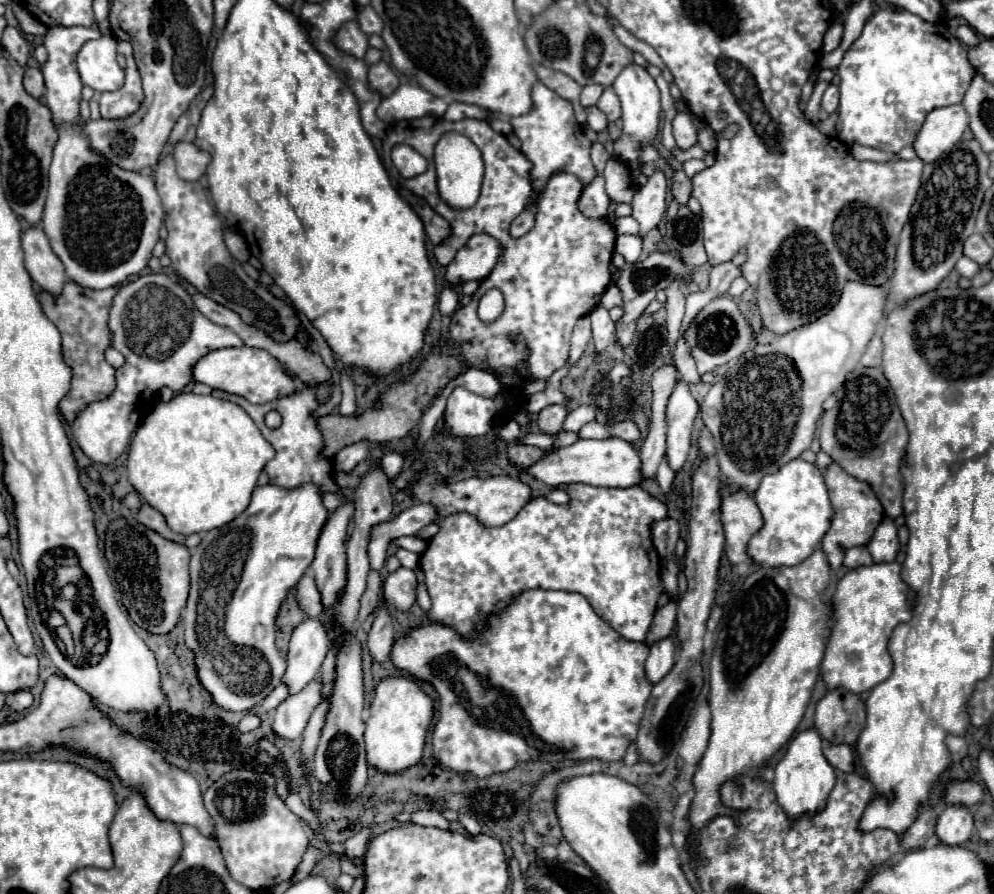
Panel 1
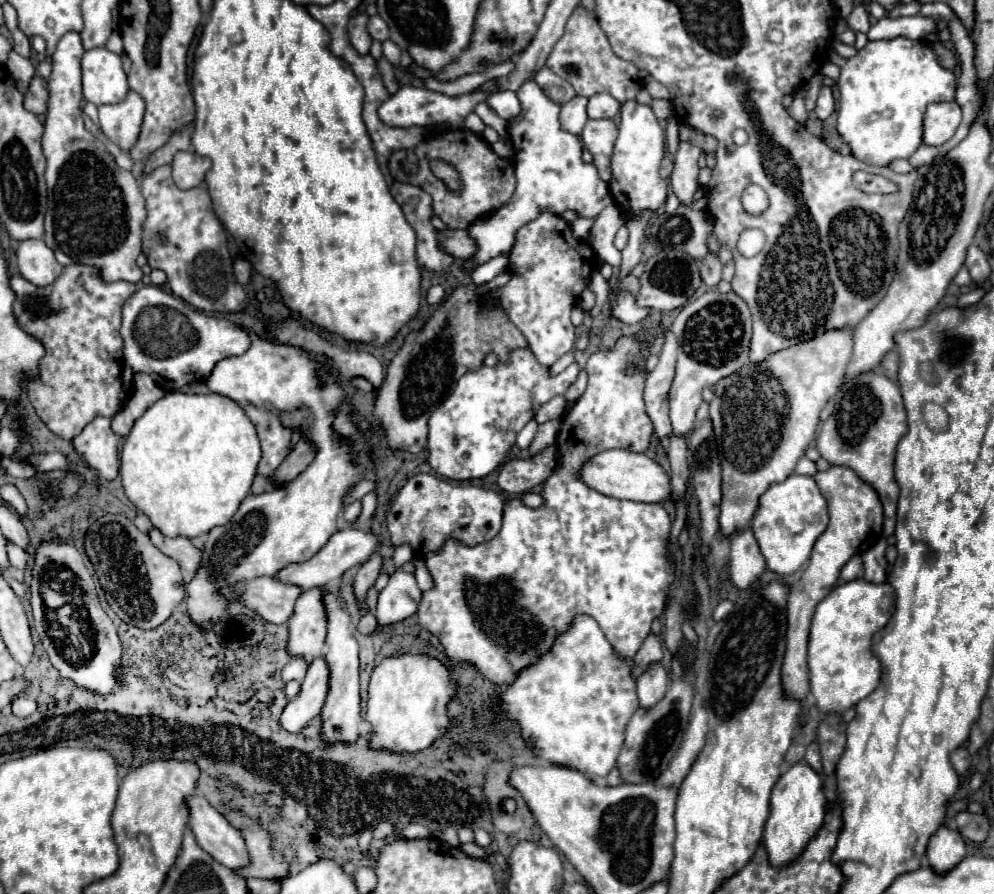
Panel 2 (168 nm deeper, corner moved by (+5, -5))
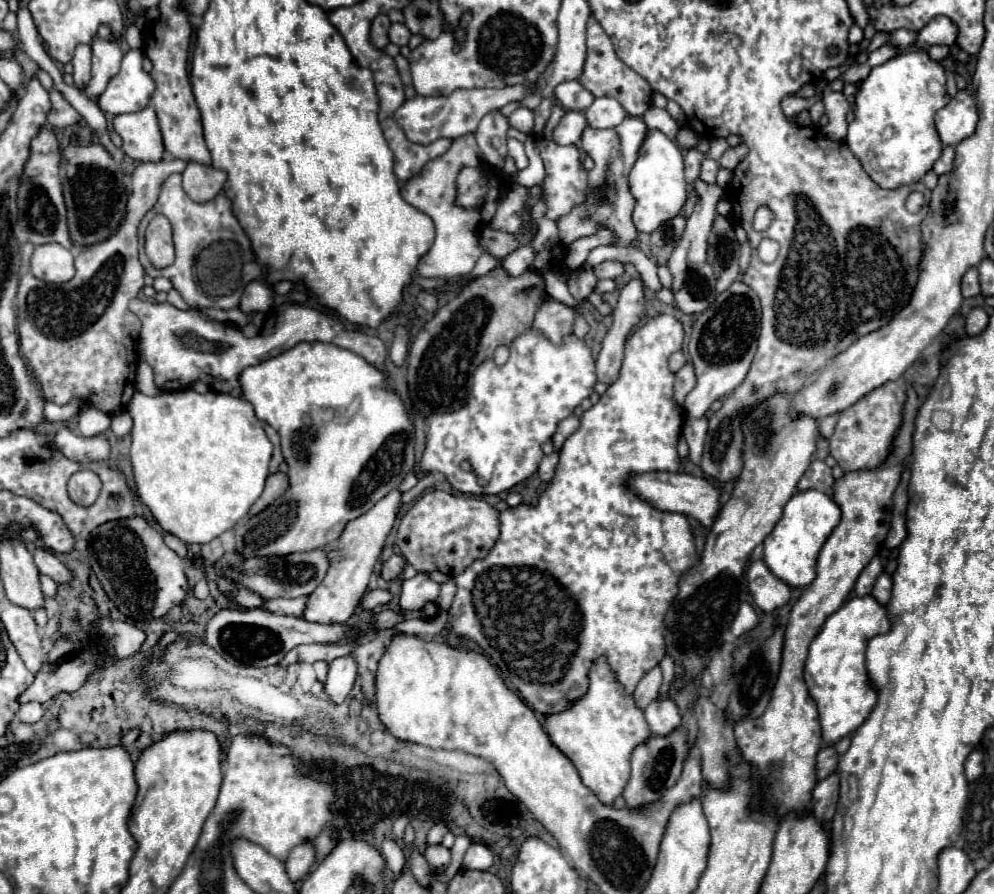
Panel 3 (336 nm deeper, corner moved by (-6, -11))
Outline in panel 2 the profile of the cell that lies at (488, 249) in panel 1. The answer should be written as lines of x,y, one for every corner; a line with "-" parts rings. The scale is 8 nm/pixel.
526,81
518,89
522,111
510,121
510,139
514,145
514,167
516,167
516,191
510,201
498,209
490,219
478,219
468,227
470,237
476,243
474,255
466,261
464,269
472,271
494,257
508,255
514,245
514,233
536,219
542,211
562,215
566,209
576,211
580,217
596,217
602,209
612,203
608,183
600,179
594,163
582,161
580,137
568,133
560,125
560,105
550,101
534,81

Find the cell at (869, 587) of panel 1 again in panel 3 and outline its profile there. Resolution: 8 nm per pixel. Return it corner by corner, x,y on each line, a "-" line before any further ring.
871,595
853,597
825,621
821,633
811,643
803,675
809,695
819,709
825,743
835,745
839,739
853,733
875,707
877,695
875,689
867,683
865,647
871,637
887,633
889,629
891,623
883,605
879,605

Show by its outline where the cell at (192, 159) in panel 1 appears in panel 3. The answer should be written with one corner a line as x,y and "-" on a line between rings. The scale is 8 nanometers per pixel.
187,163
187,169
183,171
183,191
195,203
211,201
223,189
225,181
227,181
225,171
201,163

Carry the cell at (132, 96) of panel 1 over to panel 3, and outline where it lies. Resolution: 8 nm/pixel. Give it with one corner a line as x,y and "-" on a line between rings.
145,107
137,113
117,115
115,131
123,139
123,151
135,161
161,161
165,155
157,115
153,107

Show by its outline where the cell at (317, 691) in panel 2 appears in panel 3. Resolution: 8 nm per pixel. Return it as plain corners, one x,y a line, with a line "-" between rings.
353,655
339,657
329,663
329,675
325,681
325,693
333,703
343,703
357,679
357,661

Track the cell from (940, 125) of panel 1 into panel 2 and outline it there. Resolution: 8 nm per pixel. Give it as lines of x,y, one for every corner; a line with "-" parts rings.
956,101
928,105
924,115
924,145
930,145
930,147
944,145
958,129
960,119
962,119
962,113

